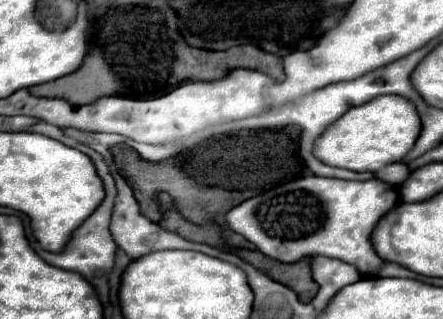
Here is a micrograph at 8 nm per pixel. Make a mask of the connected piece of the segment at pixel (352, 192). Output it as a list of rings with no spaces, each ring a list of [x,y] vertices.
[[[304,176],[244,200],[226,214],[226,222],[262,254],[278,262],[298,262],[306,256],[322,254],[344,260],[356,266],[364,276],[370,276],[384,264],[372,248],[372,230],[396,204],[396,190],[376,178],[354,182]]]

